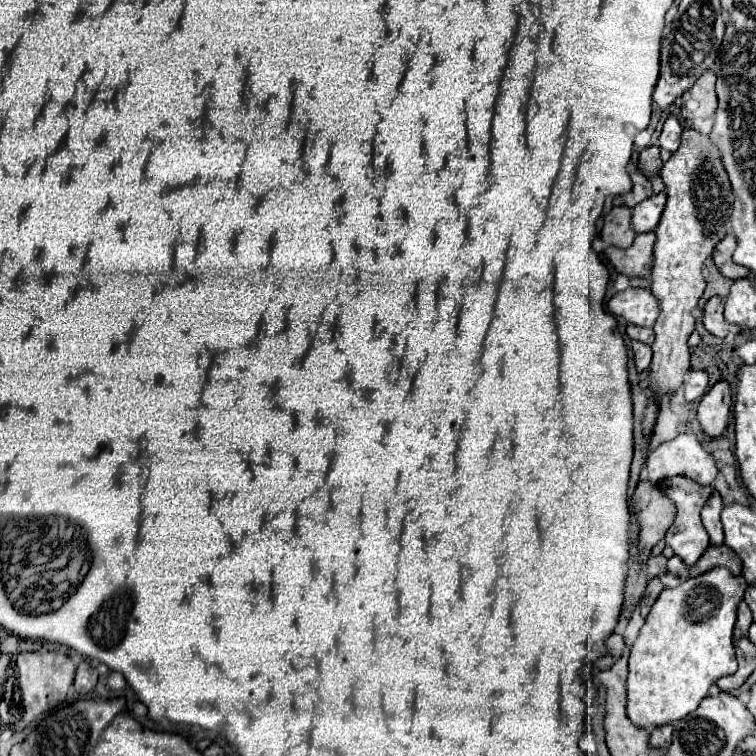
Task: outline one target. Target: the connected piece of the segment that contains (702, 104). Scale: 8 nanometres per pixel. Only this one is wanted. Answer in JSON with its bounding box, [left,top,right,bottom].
[681,69,717,121]

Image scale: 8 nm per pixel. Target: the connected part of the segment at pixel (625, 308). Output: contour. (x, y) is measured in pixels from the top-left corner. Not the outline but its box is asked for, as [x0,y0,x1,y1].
[607,287,659,327]

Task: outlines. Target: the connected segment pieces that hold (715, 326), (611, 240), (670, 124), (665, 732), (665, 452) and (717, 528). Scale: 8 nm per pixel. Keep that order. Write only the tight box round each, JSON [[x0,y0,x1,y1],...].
[[703,297,737,337],[601,207,635,249],[659,115,683,153],[649,725,673,749],[647,433,717,485],[701,489,723,545]]

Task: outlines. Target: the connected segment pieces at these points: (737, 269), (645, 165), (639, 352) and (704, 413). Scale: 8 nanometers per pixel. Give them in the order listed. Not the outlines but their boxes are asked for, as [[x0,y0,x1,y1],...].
[[713,235,749,279],[639,145,665,193],[631,341,651,371],[697,381,731,437]]

